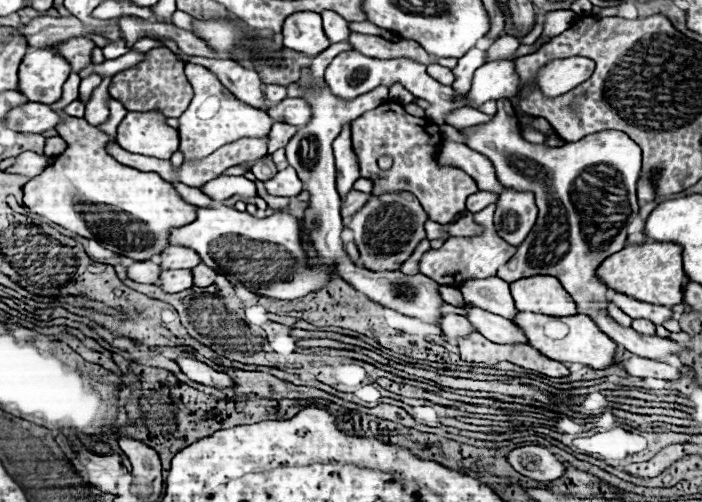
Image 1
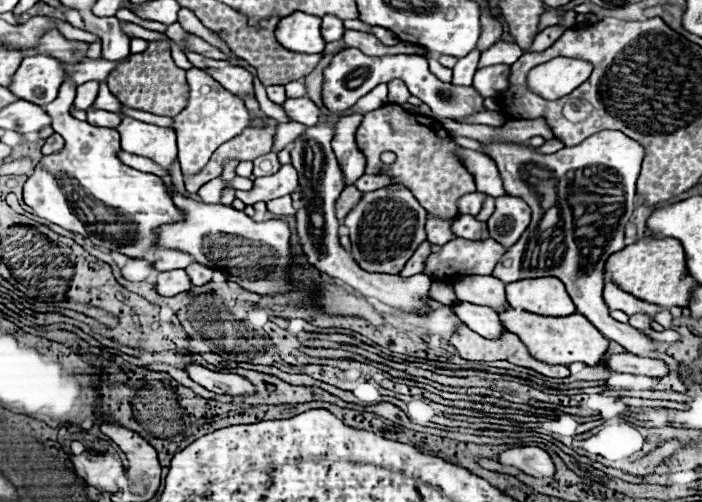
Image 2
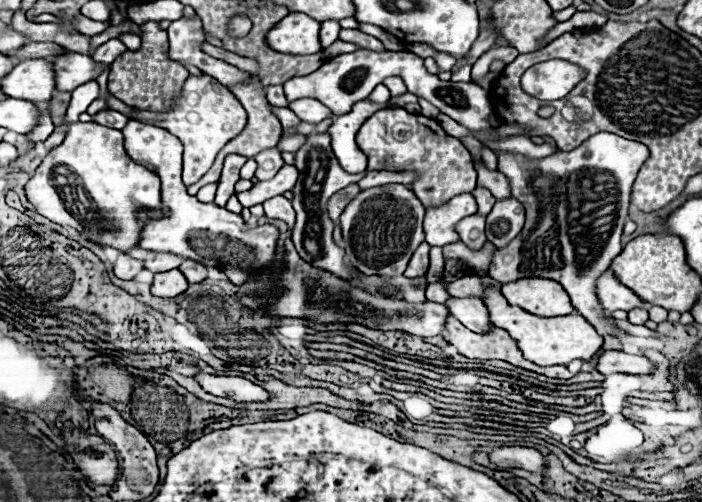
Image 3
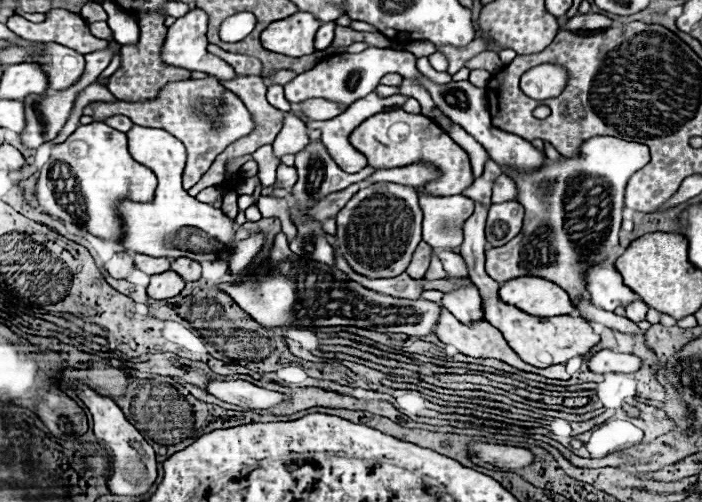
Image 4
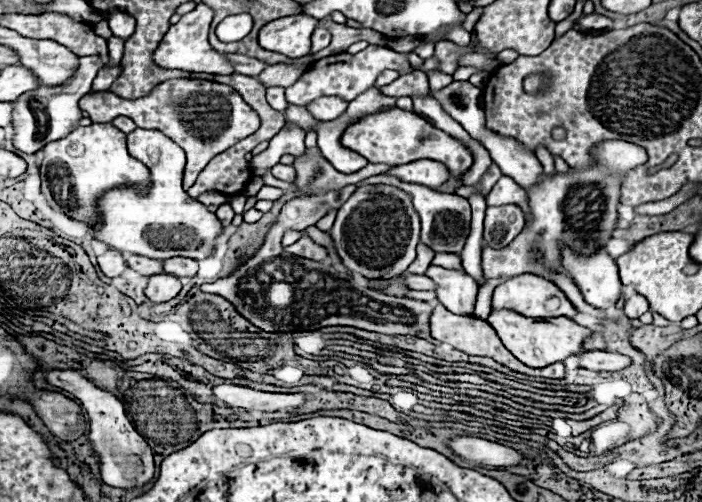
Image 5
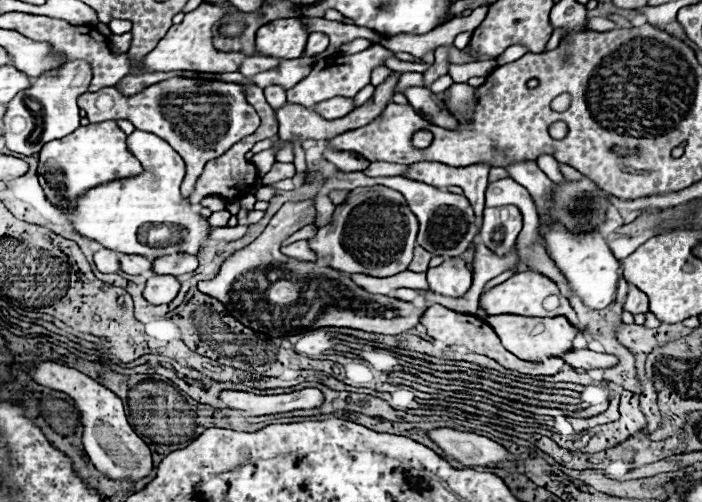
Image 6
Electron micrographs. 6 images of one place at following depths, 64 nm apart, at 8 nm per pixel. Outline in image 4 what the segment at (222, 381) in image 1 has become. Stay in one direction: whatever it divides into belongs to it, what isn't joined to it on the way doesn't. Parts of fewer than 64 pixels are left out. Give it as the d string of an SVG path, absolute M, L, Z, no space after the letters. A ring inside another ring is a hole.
M210 380L206 384L206 390L224 402L244 408L258 408L258 410L272 408L286 398L278 392L258 388L246 380Z

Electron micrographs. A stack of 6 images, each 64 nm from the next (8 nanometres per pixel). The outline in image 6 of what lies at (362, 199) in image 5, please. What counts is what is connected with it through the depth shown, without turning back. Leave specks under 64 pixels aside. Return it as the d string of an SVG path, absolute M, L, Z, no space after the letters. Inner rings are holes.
M364 186L354 188L348 192L346 200L336 206L336 212L332 216L332 222L318 230L318 236L310 240L310 248L322 258L330 258L330 266L348 274L368 274L376 278L394 276L398 272L408 270L412 258L414 258L414 246L416 246L416 234L418 234L418 220L410 212L404 196L400 192L394 192L386 186Z

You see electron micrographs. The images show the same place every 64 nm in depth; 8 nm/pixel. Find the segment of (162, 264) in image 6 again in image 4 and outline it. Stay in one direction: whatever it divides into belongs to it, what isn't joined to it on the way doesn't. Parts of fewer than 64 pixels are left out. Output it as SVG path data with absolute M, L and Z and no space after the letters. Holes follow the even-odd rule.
M176 258L176 260L172 262L172 270L178 272L186 282L198 280L198 278L200 278L200 272L202 272L200 264L194 262L194 260L190 260L190 258Z

